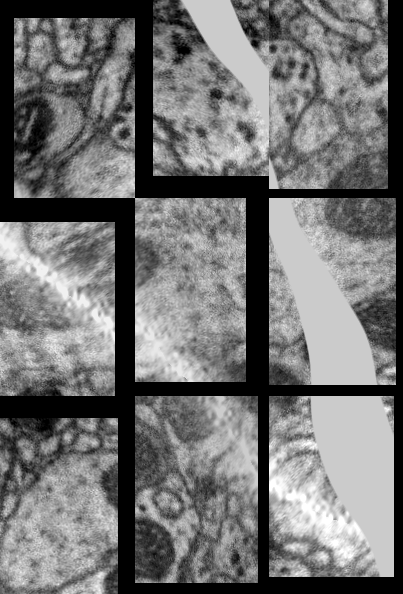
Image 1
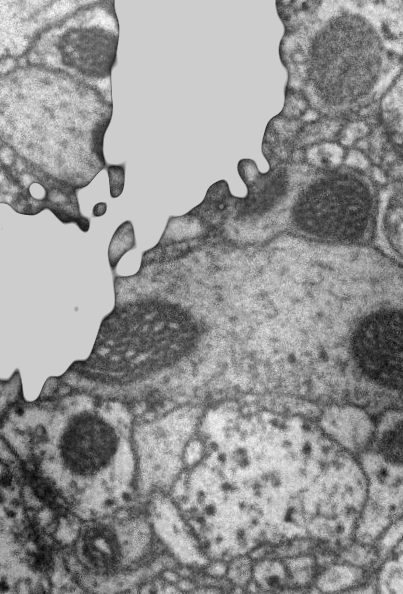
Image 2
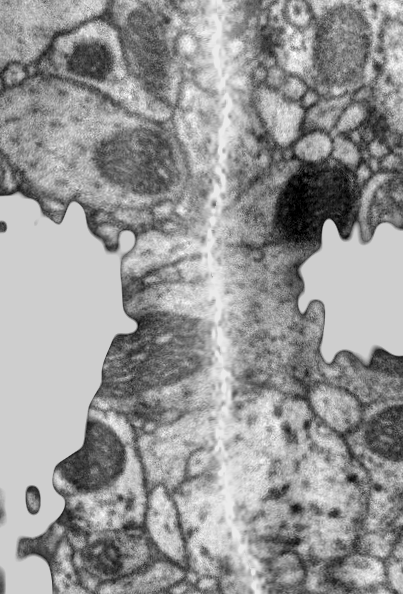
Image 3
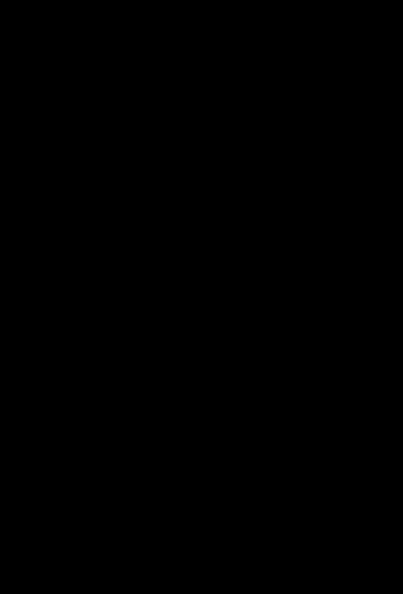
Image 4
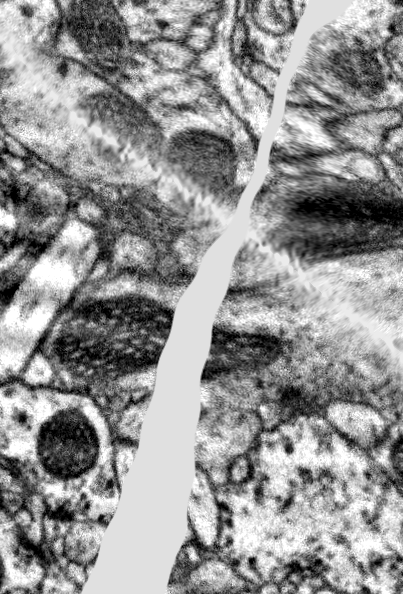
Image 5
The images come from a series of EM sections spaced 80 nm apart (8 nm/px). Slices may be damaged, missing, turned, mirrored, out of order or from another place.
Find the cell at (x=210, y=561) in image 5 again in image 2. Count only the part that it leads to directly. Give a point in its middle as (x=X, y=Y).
(x=107, y=586)

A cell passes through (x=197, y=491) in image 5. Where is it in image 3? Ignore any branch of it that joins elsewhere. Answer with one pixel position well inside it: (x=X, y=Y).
(x=163, y=526)

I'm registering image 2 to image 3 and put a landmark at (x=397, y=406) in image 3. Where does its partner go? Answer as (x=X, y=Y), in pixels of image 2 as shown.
(x=402, y=415)

